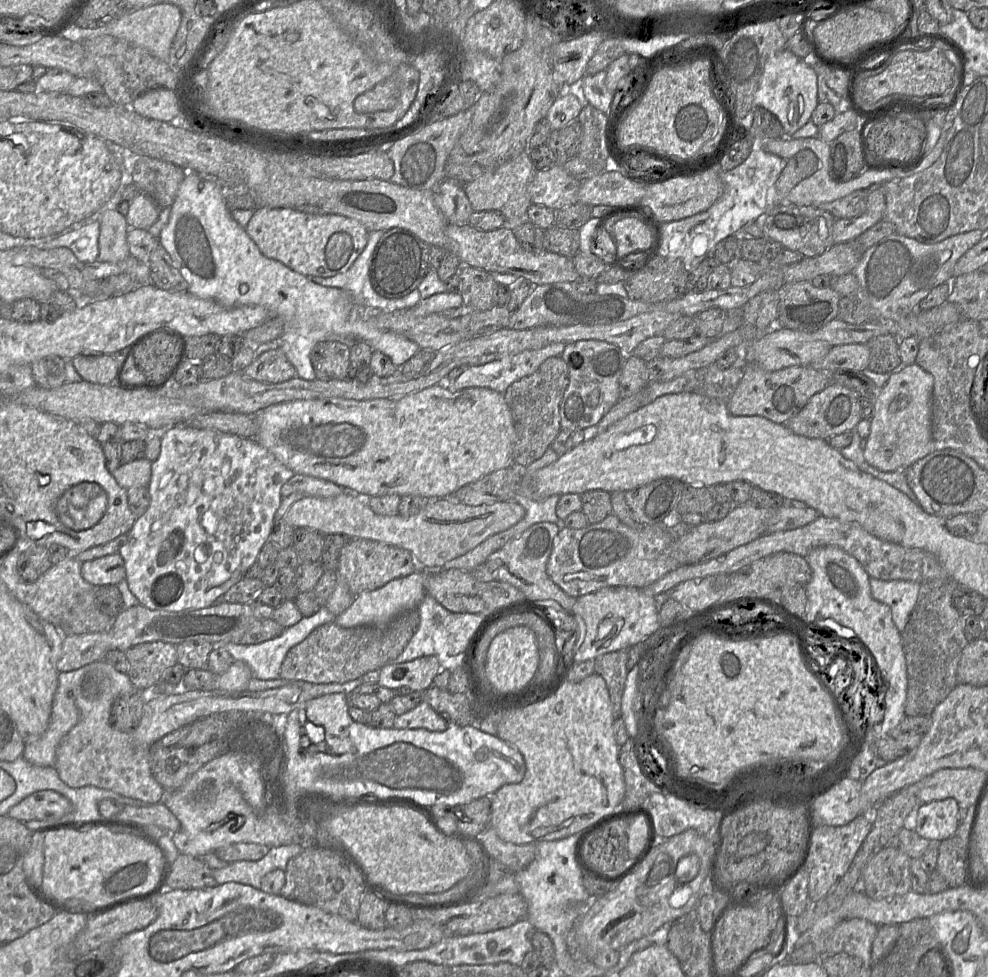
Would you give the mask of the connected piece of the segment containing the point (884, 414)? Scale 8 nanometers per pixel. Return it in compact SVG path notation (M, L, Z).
M916 363L892 372L874 402L870 433L863 450L865 461L882 472L905 470L934 450L932 437L933 376Z

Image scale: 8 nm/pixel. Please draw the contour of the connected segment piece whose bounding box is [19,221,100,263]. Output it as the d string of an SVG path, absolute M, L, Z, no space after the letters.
M94 221L66 234L57 233L42 238L19 238L24 241L24 246L34 246L39 249L68 248L79 261L92 263L98 259L99 234L100 222Z

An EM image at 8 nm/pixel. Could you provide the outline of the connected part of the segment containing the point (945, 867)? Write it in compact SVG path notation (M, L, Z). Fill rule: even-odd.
M955 835L939 843L936 870L944 877L949 887L958 887L965 880L966 841Z

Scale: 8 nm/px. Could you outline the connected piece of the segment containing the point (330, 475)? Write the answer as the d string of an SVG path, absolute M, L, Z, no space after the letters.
M446 383L437 384L421 391L400 396L357 400L350 398L323 398L294 400L271 405L256 415L258 432L254 439L266 448L284 466L294 473L304 474L335 483L345 491L353 492L363 498L385 494L418 495L430 499L450 497L458 489L474 483L493 472L513 465L514 426L510 410L503 394L488 388L474 387L452 391Z

